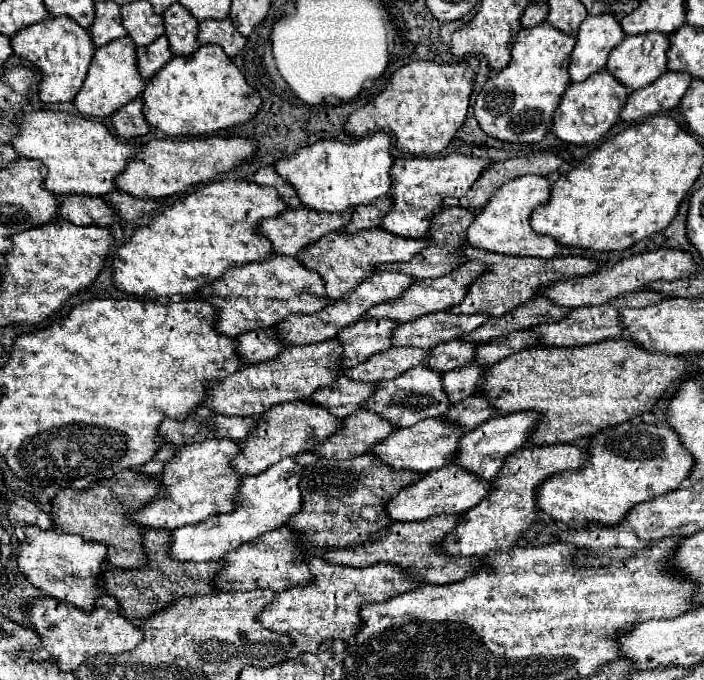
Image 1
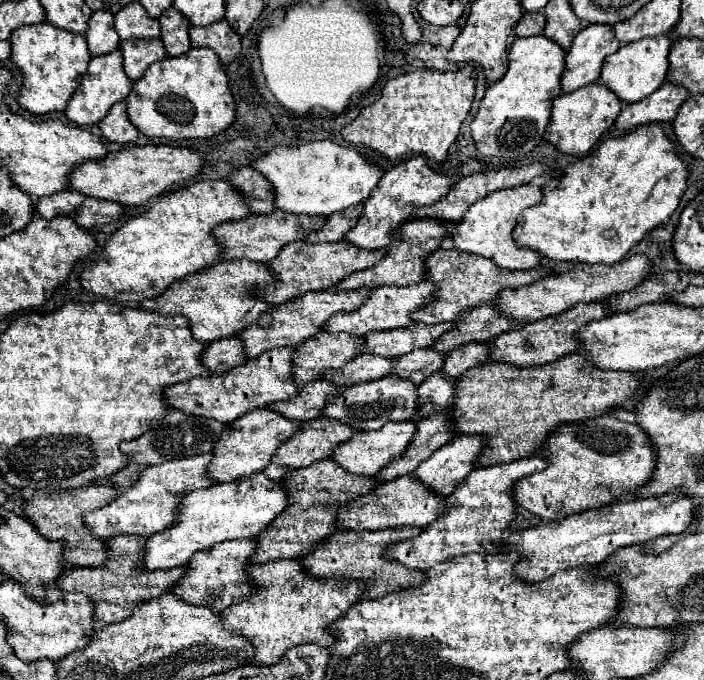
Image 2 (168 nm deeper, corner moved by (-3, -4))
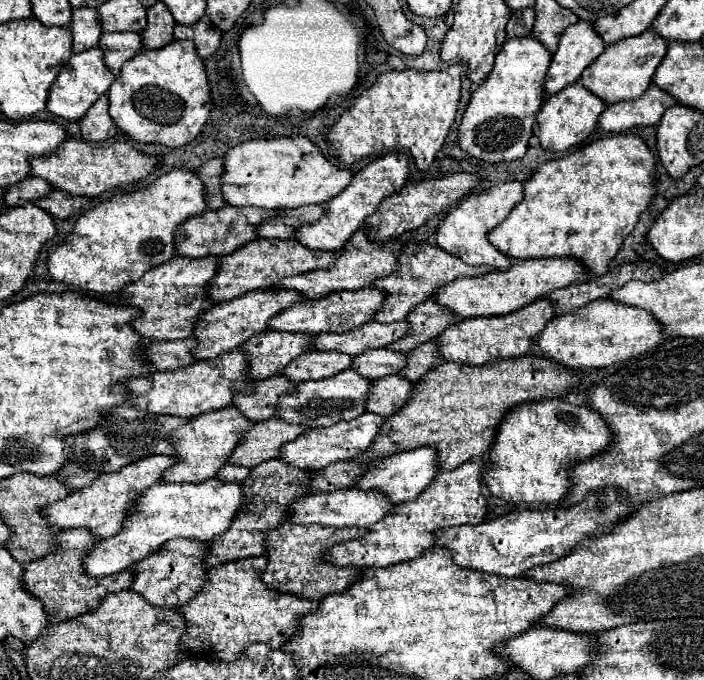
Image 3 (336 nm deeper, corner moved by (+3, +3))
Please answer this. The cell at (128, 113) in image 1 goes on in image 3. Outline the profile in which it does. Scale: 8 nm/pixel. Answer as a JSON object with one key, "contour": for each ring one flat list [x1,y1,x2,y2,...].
{"contour":[[102,95,88,111,86,115,78,121,80,125,80,133,86,141,106,141,112,139,118,129,114,125,114,121,110,121,108,115,108,97]]}

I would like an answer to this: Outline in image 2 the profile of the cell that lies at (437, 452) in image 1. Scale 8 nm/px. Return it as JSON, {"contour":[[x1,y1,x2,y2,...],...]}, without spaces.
{"contour":[[402,422,402,424,386,424,384,428,376,432,360,432,352,440,344,442,338,450,334,450,334,460,346,468,348,472,356,472,360,476,376,476,382,468,390,466,392,460,398,460,404,456,406,448,410,446,410,440,414,440,416,424,414,422]]}

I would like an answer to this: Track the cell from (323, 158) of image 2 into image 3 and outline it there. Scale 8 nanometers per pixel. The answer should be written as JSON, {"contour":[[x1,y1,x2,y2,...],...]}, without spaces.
{"contour":[[308,137,252,139,244,141,224,155,224,171,220,177,222,199,234,207,300,207,310,203,326,203,336,197,348,183,352,173,330,163]]}

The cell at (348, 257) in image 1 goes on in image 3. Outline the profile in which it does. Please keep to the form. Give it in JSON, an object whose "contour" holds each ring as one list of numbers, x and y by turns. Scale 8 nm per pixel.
{"contour":[[252,239,248,245,236,249,234,253,220,257,220,273,212,277,208,293,212,293,212,301,220,303,256,289,270,289,280,279,290,275,306,273,312,269,326,269,328,265,332,265,332,261,336,261,336,253,312,251,296,239]]}

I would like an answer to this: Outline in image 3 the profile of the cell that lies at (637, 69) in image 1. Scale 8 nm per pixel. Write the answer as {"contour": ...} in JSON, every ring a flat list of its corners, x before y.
{"contour":[[652,29,640,35,622,39,614,45,608,45,602,51,602,55,584,69,584,73,580,75,580,83,588,91,592,91,598,99,602,99,606,105,626,101,626,99,638,99,650,87,652,75,660,65,660,61,664,59,666,49,668,49,668,43]]}

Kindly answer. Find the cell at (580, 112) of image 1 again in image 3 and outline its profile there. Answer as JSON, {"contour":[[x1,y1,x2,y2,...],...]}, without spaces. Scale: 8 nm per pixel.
{"contour":[[574,83,566,89,562,89,556,95,550,95,546,103,542,105,536,125,534,125,534,135,540,139,540,145,550,151,566,151,574,145,580,145,596,127,596,121,600,113,604,111,604,101,600,101,594,93,590,93,586,87,580,83]]}

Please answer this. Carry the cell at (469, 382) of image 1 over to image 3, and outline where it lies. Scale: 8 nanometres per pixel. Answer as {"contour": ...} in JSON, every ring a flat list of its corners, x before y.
{"contour":[[392,375,372,381,372,393,368,393,368,411,388,417,404,407,412,393,412,383]]}

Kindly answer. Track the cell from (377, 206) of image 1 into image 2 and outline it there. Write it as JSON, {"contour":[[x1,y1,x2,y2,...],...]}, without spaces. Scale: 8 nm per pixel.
{"contour":[[354,206,354,208,346,208,342,212,328,216,324,228,310,234,306,238,306,242,340,242,340,240,344,240,346,232,350,228,354,228,354,224,358,224,360,210,362,210,362,206]]}

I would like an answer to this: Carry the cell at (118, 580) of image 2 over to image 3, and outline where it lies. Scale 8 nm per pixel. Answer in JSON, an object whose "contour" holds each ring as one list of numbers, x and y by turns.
{"contour":[[88,529,58,531,56,541,58,541,56,551,48,553,46,557,40,557,36,561,30,561,30,565,24,567,24,577,22,577,22,585,28,587,28,593,32,593,36,599,40,599,44,603,44,611,50,617,74,619,76,615,92,611,92,607,96,607,98,601,102,601,102,597,130,587,132,577,134,577,132,571,122,571,122,573,114,573,108,577,88,577,84,573,82,565,80,565,82,557,90,551,90,547,96,541,92,537,92,533,88,533]]}

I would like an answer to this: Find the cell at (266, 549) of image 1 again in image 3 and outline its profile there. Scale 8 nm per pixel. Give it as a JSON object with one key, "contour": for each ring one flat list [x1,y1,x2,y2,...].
{"contour":[[176,539,168,541,160,553,152,553,144,561,138,561,130,571,134,573,134,581,130,589,142,595,154,607,176,607,188,603,206,581,206,543,194,539]]}

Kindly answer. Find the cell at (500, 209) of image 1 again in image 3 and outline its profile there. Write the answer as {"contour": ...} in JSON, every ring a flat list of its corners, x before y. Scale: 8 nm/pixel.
{"contour":[[508,181,500,185,492,185,486,191,470,193,454,205,448,215,440,221,436,229,436,243,444,251,460,257,466,265,490,265,494,269,508,269,512,267,512,259,502,255,490,241,488,231,498,225,498,219,506,219,516,203,522,201,522,183]]}

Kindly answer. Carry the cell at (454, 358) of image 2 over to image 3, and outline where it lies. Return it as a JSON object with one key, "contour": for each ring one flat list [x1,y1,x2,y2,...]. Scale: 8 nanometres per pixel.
{"contour":[[422,343,416,351,408,353,408,369,404,369,404,373,400,373,400,377,406,377,406,381,416,383,420,379,420,375,424,375,424,371,428,371,432,365,438,365,442,361,442,357,438,355,438,349,434,343]]}

